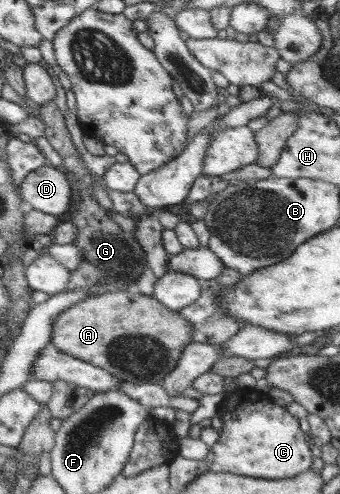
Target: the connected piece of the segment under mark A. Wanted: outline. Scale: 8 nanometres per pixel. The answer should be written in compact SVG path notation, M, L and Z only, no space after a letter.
M129 289L91 294L61 310L51 326L51 343L63 353L105 369L121 381L129 381L135 385L160 384L177 366L177 360L181 359L184 346L193 342L191 330L193 330L191 325L177 311L167 309L166 305L159 303L154 297L141 295L138 291Z

